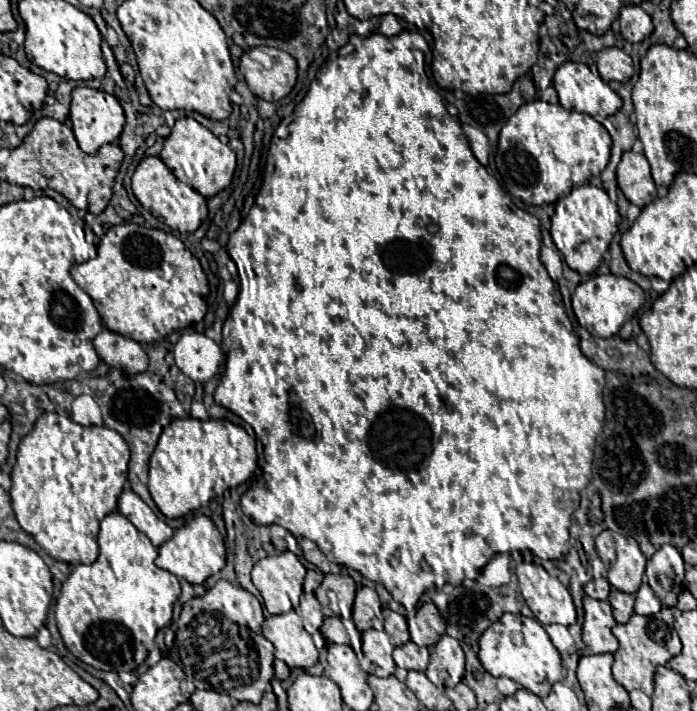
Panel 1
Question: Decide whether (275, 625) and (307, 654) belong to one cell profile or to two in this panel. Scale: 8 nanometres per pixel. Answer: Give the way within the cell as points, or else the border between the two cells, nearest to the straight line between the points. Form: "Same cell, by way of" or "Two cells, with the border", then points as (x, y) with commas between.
Same cell, by way of (308, 648)

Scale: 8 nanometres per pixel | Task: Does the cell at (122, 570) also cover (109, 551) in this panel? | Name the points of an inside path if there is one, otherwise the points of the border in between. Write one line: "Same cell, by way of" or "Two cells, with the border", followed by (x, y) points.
Same cell, by way of (117, 560)

